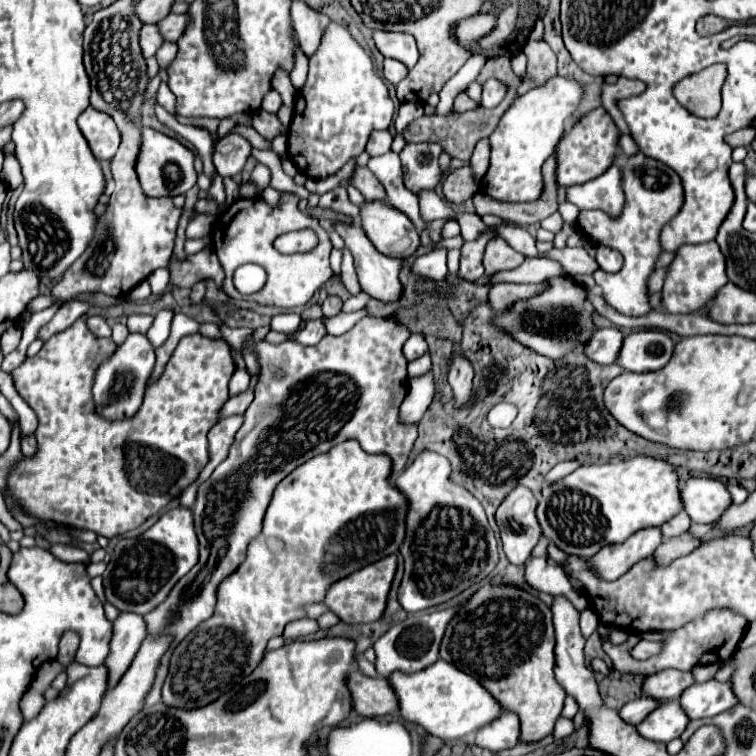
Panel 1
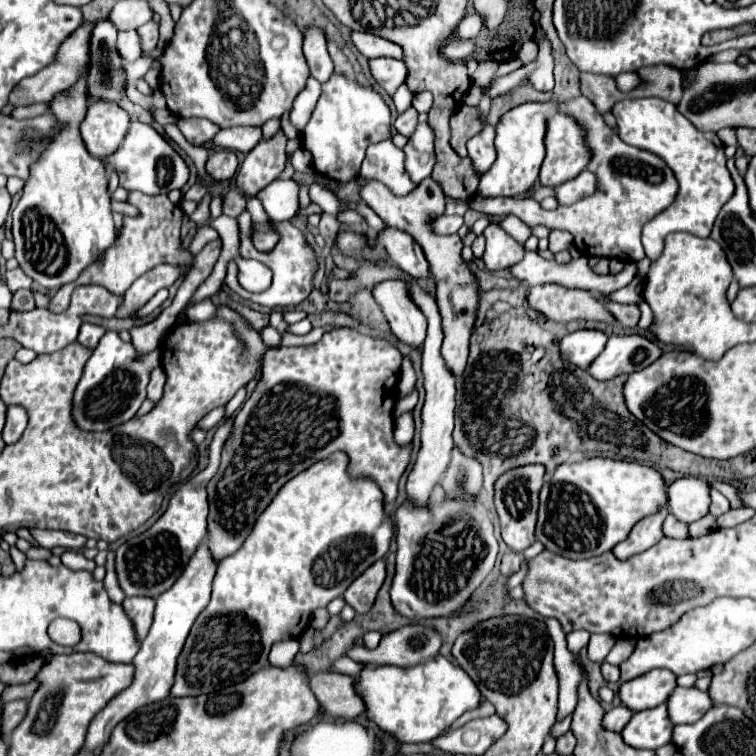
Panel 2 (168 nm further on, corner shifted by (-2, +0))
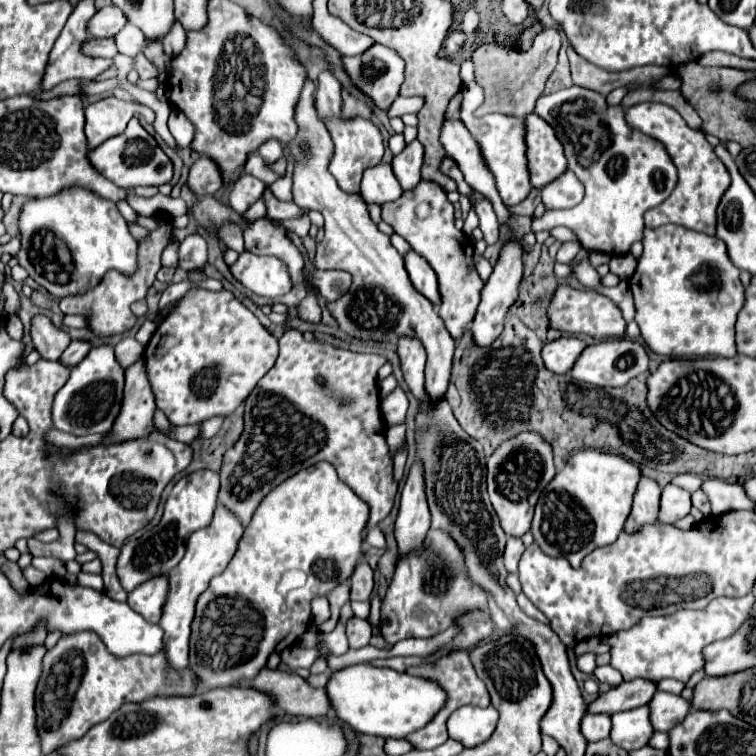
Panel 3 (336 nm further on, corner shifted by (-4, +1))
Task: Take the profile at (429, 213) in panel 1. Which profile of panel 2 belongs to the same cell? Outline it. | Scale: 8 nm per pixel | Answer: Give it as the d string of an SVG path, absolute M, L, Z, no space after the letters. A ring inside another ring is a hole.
M392 140L372 144L366 150L360 178L364 178L366 182L378 180L388 186L396 196L406 196L416 186L404 170L404 152L398 150Z

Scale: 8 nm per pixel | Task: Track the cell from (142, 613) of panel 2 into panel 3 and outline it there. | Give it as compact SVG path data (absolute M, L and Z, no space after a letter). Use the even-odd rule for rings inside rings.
M158 577L148 583L142 583L132 593L128 593L128 605L136 613L140 613L148 623L158 623L166 593L168 593L168 577Z

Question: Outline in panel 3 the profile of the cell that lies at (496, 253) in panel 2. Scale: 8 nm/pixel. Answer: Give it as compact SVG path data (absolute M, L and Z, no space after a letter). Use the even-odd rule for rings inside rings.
M474 193L474 207L476 207L476 213L480 217L480 229L484 233L484 241L488 245L494 245L498 243L498 237L500 237L500 225L498 225L498 219L496 219L496 213L490 205L490 201L486 197L482 197L480 193Z

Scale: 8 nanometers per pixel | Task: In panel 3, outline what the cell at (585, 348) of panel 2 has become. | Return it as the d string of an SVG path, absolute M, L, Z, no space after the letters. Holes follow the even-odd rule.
M562 337L546 343L542 349L544 365L556 373L568 373L588 345L578 337Z

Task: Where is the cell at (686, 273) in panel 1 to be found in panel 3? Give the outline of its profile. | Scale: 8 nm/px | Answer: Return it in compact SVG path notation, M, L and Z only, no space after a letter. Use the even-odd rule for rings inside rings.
M664 225L658 229L646 229L644 231L644 253L638 259L638 267L636 273L630 277L630 291L634 295L636 301L636 323L640 327L640 335L644 339L644 343L658 355L664 357L674 357L674 359L688 359L688 357L732 357L736 353L736 345L734 345L734 323L736 323L736 315L744 303L744 287L740 283L740 269L734 267L734 263L730 261L728 253L726 253L726 245L718 239L718 237L710 237L704 233L696 233L690 229L684 229L680 225Z

